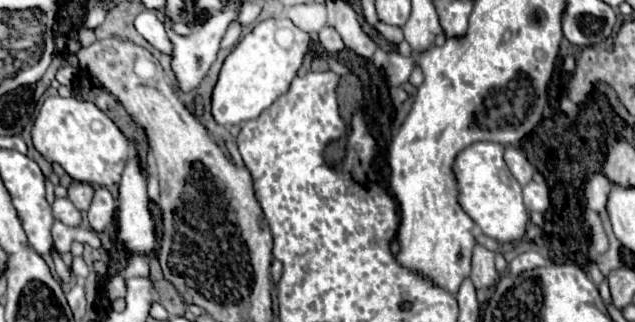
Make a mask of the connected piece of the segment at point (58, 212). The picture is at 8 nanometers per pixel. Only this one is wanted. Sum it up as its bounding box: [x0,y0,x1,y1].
[51,198,81,226]

